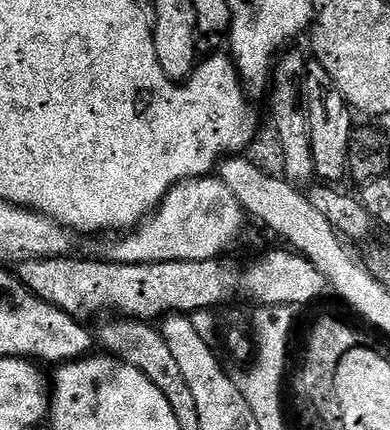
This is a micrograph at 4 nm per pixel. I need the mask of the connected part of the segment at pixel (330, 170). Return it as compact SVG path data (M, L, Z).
M315 60L304 67L304 111L310 128L310 148L314 152L316 178L324 184L339 183L339 178L348 174L348 149L354 129L353 111L335 84L330 80L326 68Z

